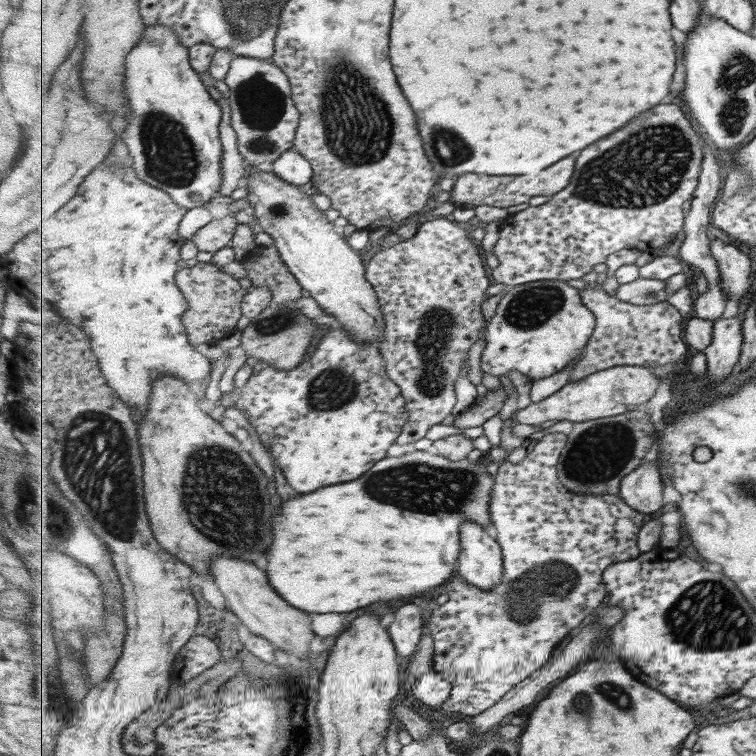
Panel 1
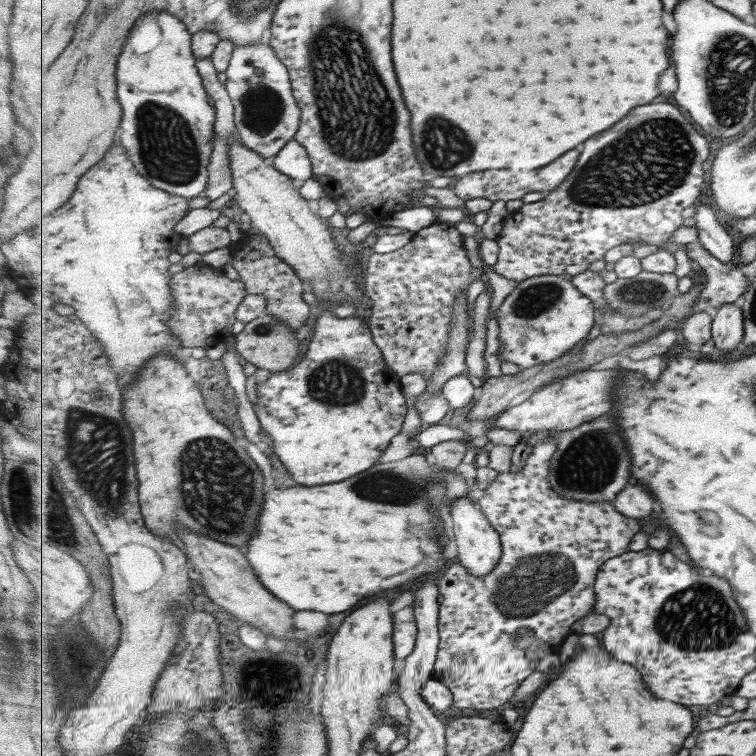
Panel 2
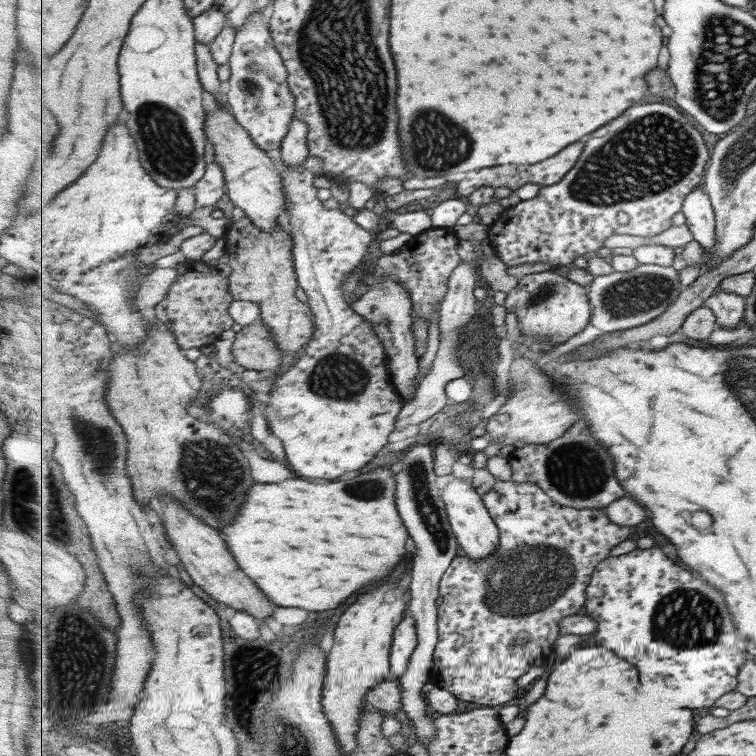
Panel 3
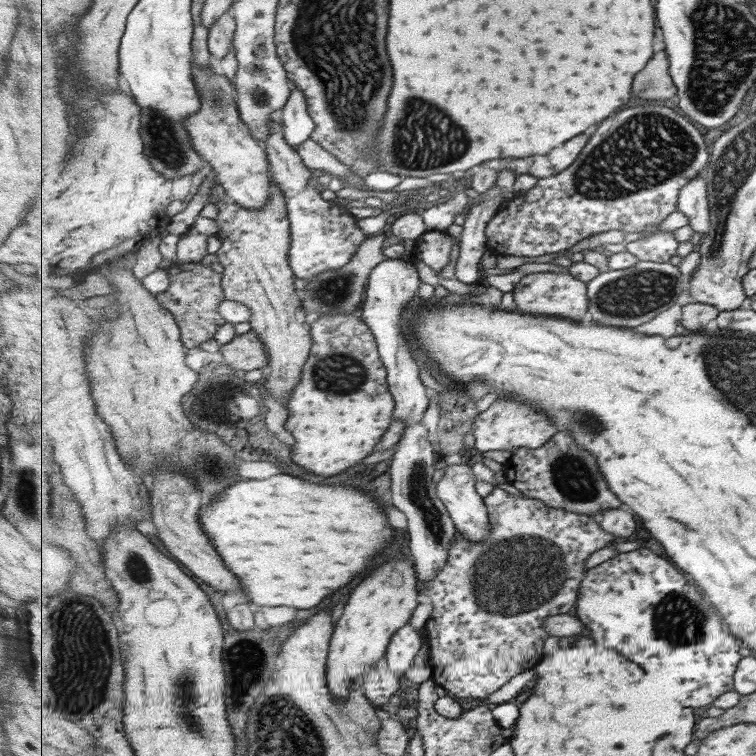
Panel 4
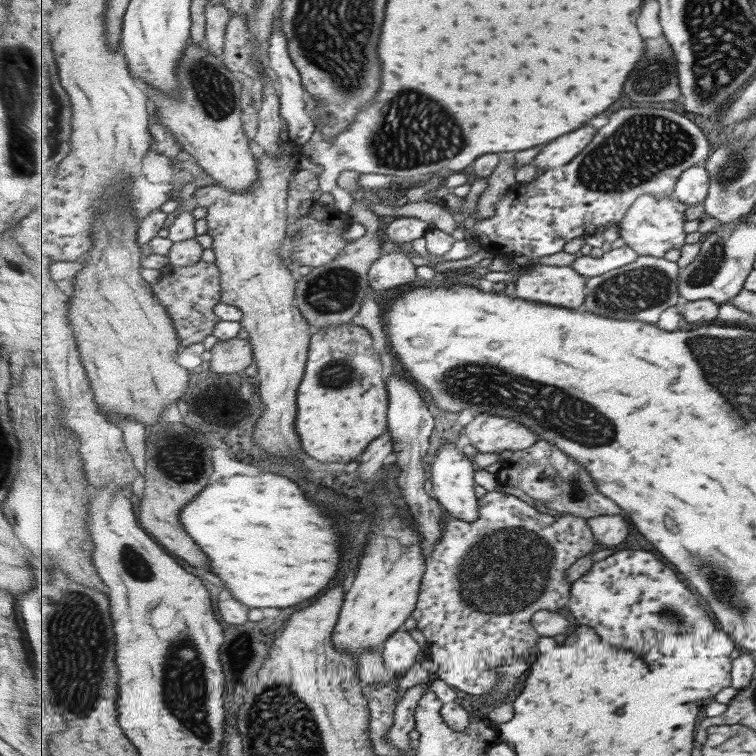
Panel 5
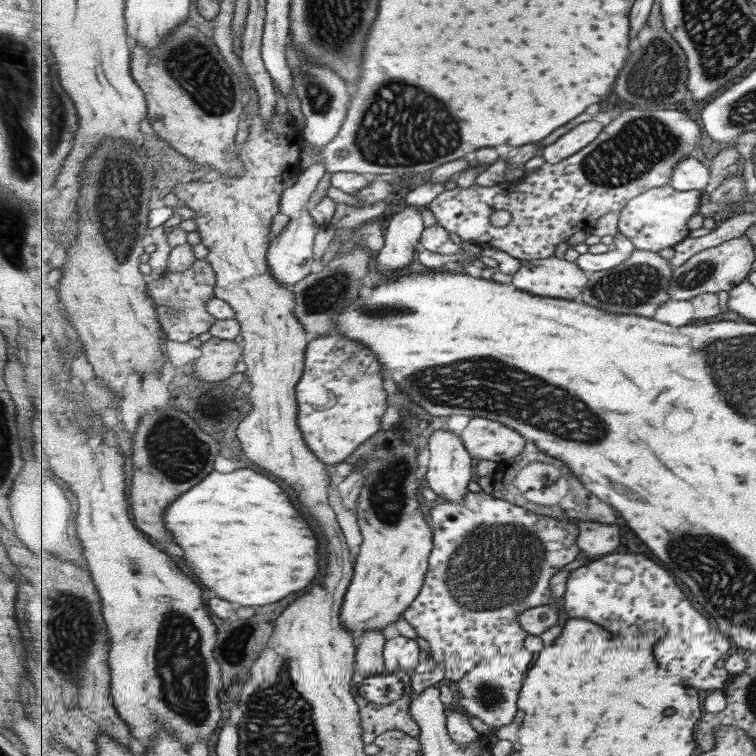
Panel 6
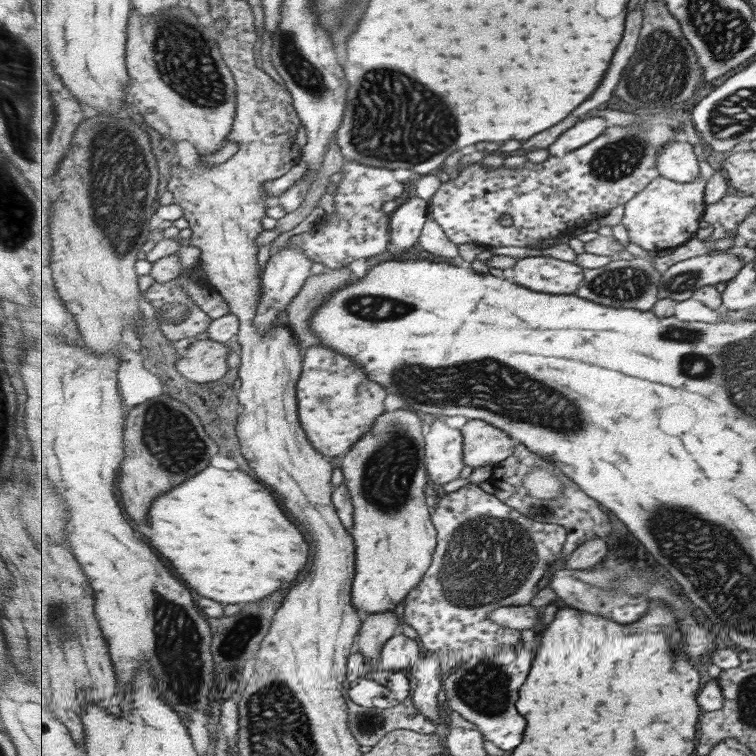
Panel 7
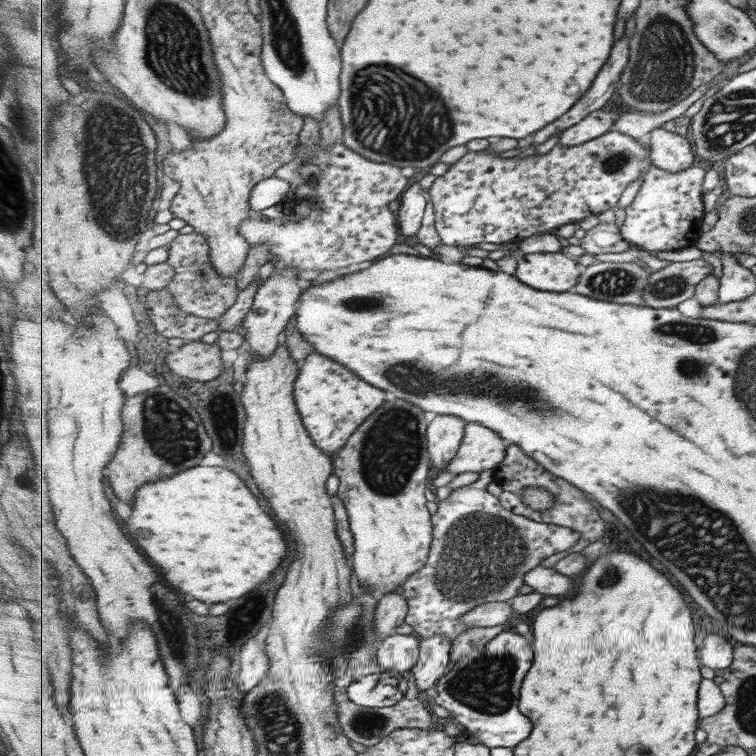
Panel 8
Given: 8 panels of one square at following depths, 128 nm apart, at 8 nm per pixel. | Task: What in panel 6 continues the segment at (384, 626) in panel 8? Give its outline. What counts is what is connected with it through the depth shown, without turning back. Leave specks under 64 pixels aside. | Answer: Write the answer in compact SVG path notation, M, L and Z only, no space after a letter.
M379 629L368 630L361 634L358 652L355 652L357 680L368 679L377 674L386 674L384 648L387 642L385 632Z

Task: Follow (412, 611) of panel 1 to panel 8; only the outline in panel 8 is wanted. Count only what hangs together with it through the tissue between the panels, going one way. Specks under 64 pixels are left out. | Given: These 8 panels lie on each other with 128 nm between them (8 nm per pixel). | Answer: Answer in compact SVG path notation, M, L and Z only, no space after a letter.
M391 634L381 641L376 655L378 669L401 674L411 673L418 664L421 640L415 635Z

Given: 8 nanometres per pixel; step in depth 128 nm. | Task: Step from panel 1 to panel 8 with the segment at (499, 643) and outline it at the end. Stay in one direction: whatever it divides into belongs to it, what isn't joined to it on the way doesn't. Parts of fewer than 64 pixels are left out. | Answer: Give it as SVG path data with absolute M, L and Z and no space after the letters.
M485 470L479 478L458 489L438 502L438 511L434 516L435 540L428 563L417 573L409 577L404 587L408 598L409 612L406 623L421 636L421 639L443 635L455 640L471 629L462 622L463 616L488 602L510 602L519 596L519 588L526 584L526 574L541 565L541 562L553 554L565 552L577 545L579 532L557 524L535 522L535 519L515 514L502 506L501 498L488 491L488 484L494 480L494 471Z

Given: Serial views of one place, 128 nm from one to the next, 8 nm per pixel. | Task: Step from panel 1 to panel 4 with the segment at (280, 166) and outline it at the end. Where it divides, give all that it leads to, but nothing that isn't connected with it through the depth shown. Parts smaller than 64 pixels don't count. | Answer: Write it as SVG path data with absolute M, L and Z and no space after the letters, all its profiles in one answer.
M291 82L291 85L290 100L281 110L280 121L284 126L287 142L293 147L311 139L316 130L316 122L309 114L305 93L299 87L295 87L295 82Z

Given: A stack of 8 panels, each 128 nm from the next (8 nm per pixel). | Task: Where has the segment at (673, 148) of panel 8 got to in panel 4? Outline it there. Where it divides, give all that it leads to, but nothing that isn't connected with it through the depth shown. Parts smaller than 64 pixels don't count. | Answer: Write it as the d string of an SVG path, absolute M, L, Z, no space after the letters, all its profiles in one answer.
M699 175L683 186L678 198L678 210L690 218L693 231L705 236L711 230L711 209L708 184L704 175Z

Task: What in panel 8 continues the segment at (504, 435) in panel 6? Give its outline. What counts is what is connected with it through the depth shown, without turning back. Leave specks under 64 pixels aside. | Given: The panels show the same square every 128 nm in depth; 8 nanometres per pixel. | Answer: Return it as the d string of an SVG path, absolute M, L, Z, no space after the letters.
M477 422L468 423L457 456L446 466L446 471L458 475L494 470L505 460L509 444L493 429Z

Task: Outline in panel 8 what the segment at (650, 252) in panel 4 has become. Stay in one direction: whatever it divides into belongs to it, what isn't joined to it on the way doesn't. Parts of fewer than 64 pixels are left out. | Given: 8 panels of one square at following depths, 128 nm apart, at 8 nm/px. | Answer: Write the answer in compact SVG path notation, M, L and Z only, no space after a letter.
M651 165L649 172L643 176L643 184L639 194L625 208L626 219L620 228L623 239L627 240L631 245L641 247L641 249L651 253L695 246L704 234L703 230L701 230L706 207L703 206L703 178L705 178L703 168L691 167L681 172L669 172L658 166Z

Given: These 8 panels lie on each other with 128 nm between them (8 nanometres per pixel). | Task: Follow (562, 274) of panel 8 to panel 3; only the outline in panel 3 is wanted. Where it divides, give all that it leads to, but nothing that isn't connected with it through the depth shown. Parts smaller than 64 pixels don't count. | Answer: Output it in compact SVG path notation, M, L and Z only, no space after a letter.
M542 271L519 278L519 284L509 292L506 304L507 312L514 312L519 321L521 333L525 336L523 344L531 348L541 337L552 346L563 344L575 334L583 332L590 323L593 306L590 291L582 284L573 282L569 277L555 271Z

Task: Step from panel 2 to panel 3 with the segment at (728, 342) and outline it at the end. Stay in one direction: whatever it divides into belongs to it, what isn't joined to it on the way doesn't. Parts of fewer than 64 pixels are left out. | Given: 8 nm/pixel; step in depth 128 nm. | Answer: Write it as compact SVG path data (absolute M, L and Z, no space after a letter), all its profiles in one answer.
M715 292L705 306L711 308L717 315L718 325L736 327L746 313L746 298L729 292Z

